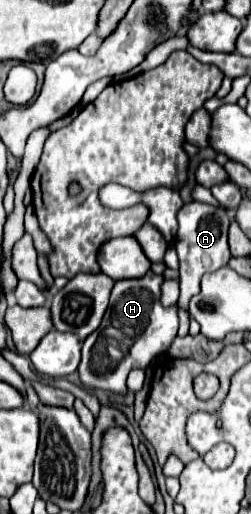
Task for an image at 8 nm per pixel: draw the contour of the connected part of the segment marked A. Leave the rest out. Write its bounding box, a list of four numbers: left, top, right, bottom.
[176,202,230,309]

